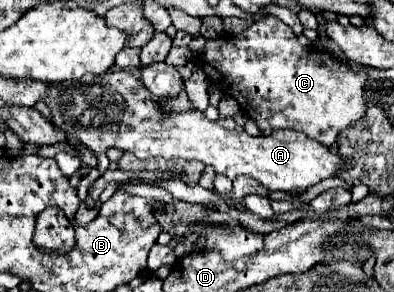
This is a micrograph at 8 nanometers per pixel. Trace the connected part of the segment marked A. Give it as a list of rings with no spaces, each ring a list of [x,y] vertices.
[[[112,70],[100,76],[86,74],[76,82],[52,84],[44,102],[54,114],[54,124],[68,134],[74,134],[98,154],[114,146],[136,154],[140,160],[152,156],[162,156],[166,160],[198,160],[230,180],[250,176],[268,190],[308,190],[314,184],[336,176],[342,166],[350,164],[350,160],[344,160],[338,152],[332,152],[328,146],[302,132],[276,130],[270,136],[254,138],[246,132],[226,130],[218,126],[218,122],[210,122],[200,110],[166,114],[144,84],[126,70]]]

